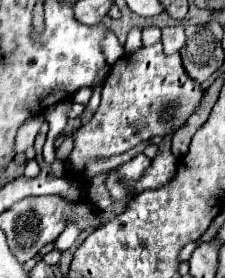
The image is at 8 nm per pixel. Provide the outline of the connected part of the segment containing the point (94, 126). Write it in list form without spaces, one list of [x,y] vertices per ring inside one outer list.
[[[162,43],[142,47],[132,55],[118,59],[102,89],[102,101],[98,111],[88,123],[72,133],[74,149],[64,161],[66,177],[72,181],[84,181],[84,169],[92,159],[106,159],[136,147],[150,137],[168,135],[174,125],[186,123],[202,99],[204,91],[198,83],[186,77],[180,55],[164,55]]]

